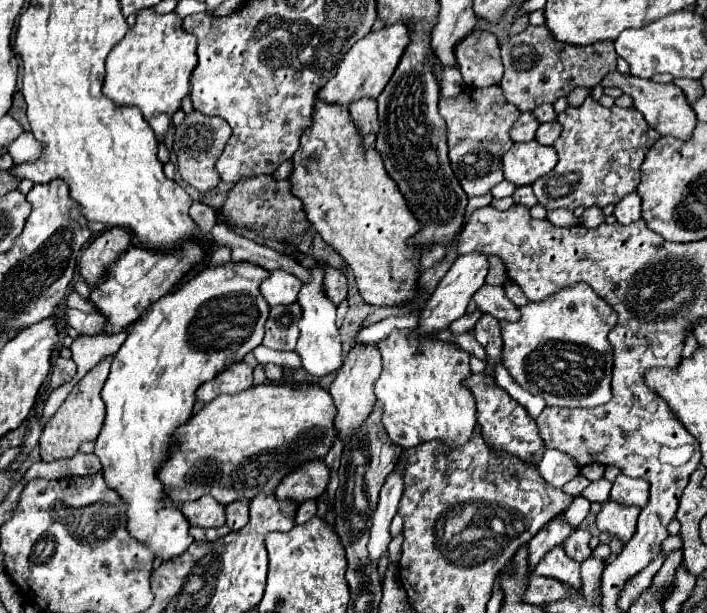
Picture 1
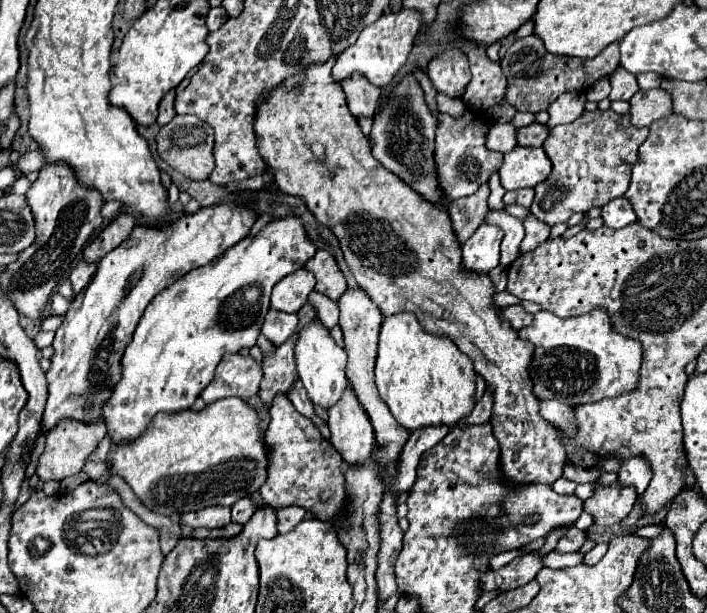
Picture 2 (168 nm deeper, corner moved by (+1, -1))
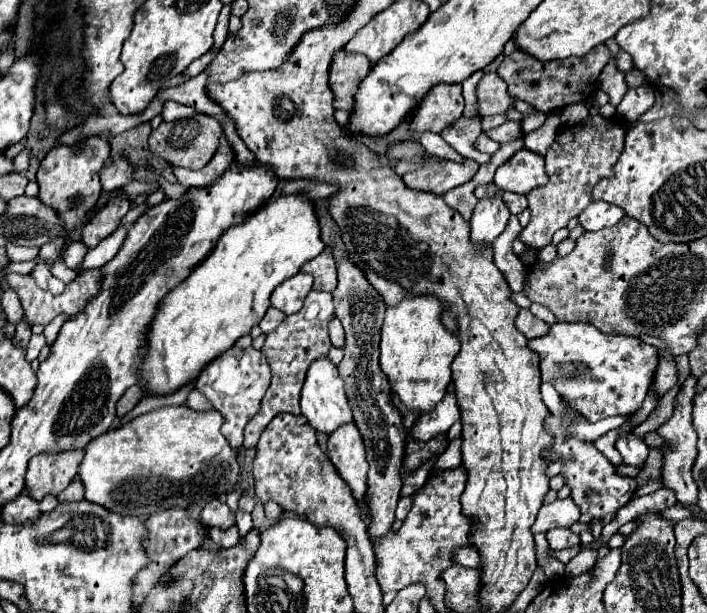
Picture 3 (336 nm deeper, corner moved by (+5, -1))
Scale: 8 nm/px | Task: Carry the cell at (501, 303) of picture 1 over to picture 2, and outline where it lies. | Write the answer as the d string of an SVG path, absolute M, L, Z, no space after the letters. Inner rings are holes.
M521 305L505 307L505 309L501 311L501 317L503 317L503 319L507 319L507 321L513 325L513 329L515 329L515 331L519 331L519 329L523 329L523 327L531 325L531 321L533 321L533 315L531 315L531 313L527 313Z

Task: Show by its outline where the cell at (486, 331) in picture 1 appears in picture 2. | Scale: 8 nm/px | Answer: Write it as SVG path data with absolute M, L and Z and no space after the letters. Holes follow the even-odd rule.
M485 391L485 395L481 397L481 401L473 407L473 411L463 419L463 423L459 423L461 427L469 427L469 425L481 425L487 423L491 417L491 407L493 407L493 399L491 395Z

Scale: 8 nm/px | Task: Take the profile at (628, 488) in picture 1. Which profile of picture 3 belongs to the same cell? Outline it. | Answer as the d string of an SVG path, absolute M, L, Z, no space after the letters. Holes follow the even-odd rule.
M627 433L627 435L621 435L617 439L615 447L621 453L623 465L631 465L631 467L639 467L639 469L645 465L647 455L649 455L649 447L645 445L643 439L633 437L631 433Z

